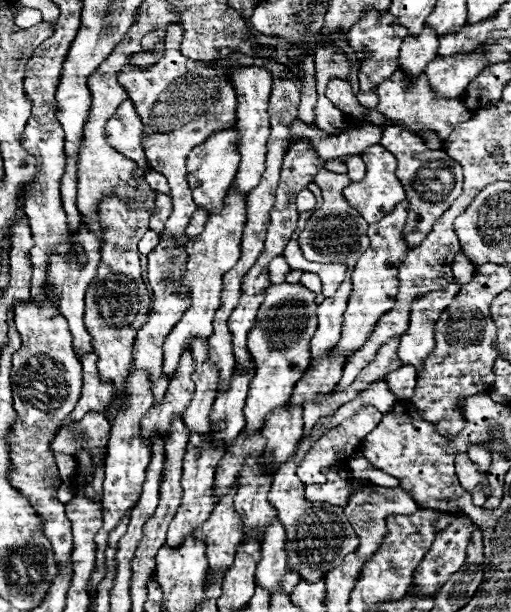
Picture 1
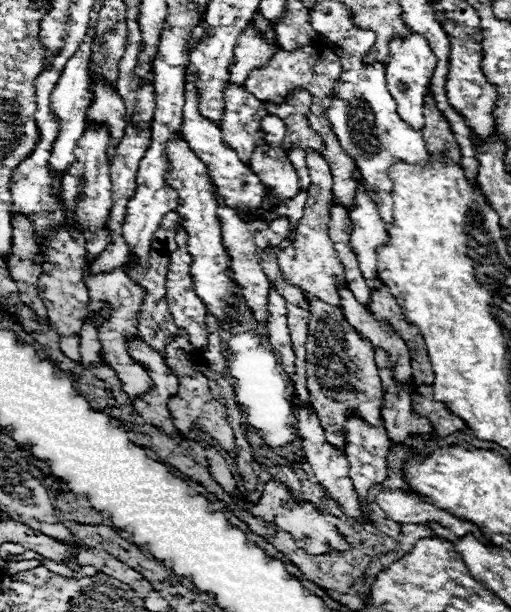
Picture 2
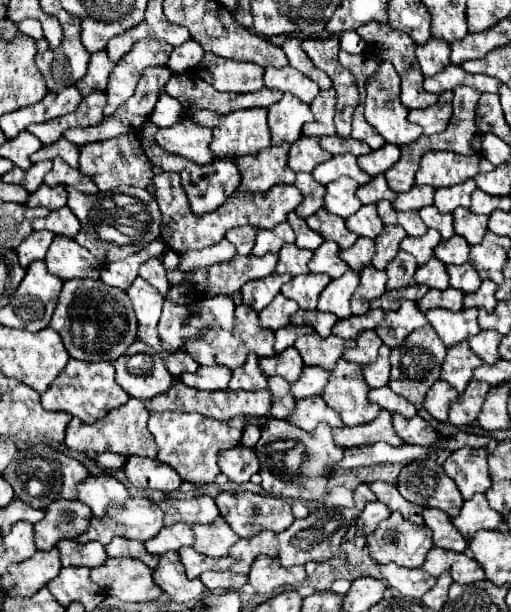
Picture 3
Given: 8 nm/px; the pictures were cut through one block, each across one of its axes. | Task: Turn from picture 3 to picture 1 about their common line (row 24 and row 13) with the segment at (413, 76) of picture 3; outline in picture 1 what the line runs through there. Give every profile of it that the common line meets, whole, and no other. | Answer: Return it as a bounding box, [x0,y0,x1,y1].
[348,8,408,108]

